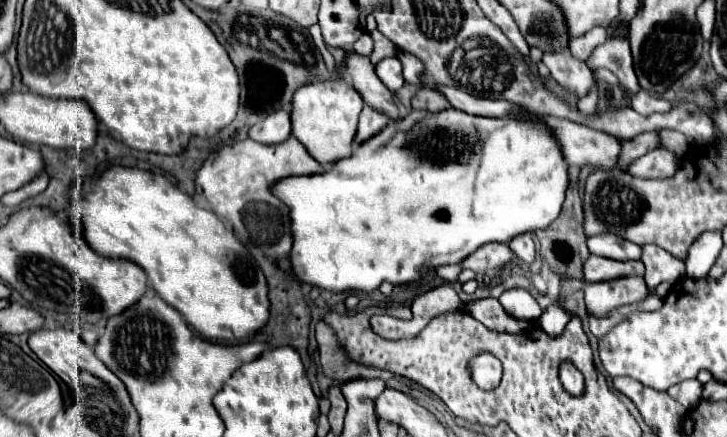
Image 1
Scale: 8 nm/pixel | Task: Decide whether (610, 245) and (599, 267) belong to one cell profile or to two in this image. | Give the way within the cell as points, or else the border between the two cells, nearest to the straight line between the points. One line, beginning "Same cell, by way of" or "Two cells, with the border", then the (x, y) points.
Two cells, with the border (591, 255), (608, 257), (619, 261), (640, 259)

